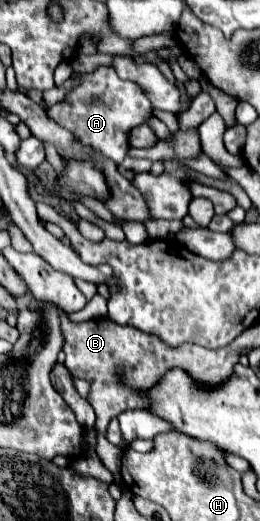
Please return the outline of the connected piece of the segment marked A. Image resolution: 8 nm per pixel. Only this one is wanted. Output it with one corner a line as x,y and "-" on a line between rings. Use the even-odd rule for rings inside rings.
100,66
92,74
80,74
82,84
68,94
68,102
56,104
48,110
48,116
72,130
80,144
92,146
120,164
128,152
128,130
142,124
152,114
150,100
134,82
120,80
110,66

